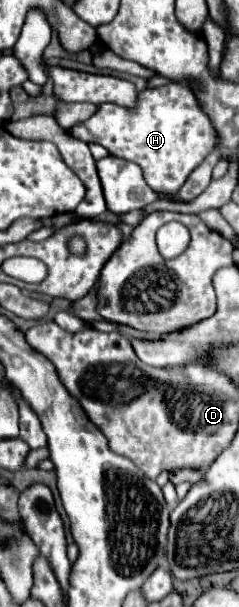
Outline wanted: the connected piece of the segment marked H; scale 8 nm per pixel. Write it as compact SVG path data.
M168 83L158 89L144 89L138 95L138 107L136 109L124 109L114 103L104 103L98 107L98 111L86 119L84 123L78 123L70 129L70 133L76 139L82 139L84 143L98 143L110 151L114 157L122 157L126 161L132 161L140 165L146 183L154 191L164 191L164 193L176 193L188 175L206 159L210 149L214 147L214 131L210 127L210 121L206 119L204 111L200 109L194 93L190 93L186 87Z

